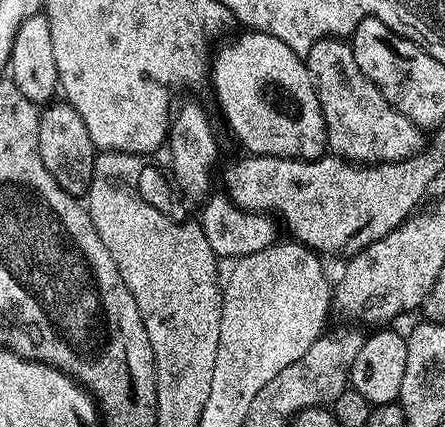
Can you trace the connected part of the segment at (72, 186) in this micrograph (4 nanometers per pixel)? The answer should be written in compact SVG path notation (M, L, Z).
M50 102L39 111L38 149L45 169L52 174L57 184L70 196L85 197L91 184L96 149L92 142L92 134L88 134L88 126L84 126L84 118L76 114L72 105Z

